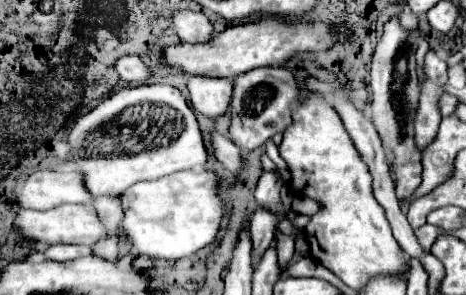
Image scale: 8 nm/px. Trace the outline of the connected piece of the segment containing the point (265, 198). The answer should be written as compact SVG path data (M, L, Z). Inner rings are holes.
M264 171L258 179L258 185L256 185L256 191L254 191L254 197L256 201L262 205L262 207L268 207L270 211L274 213L282 213L284 211L284 205L280 201L280 189L284 185L284 179L280 173L268 173Z

